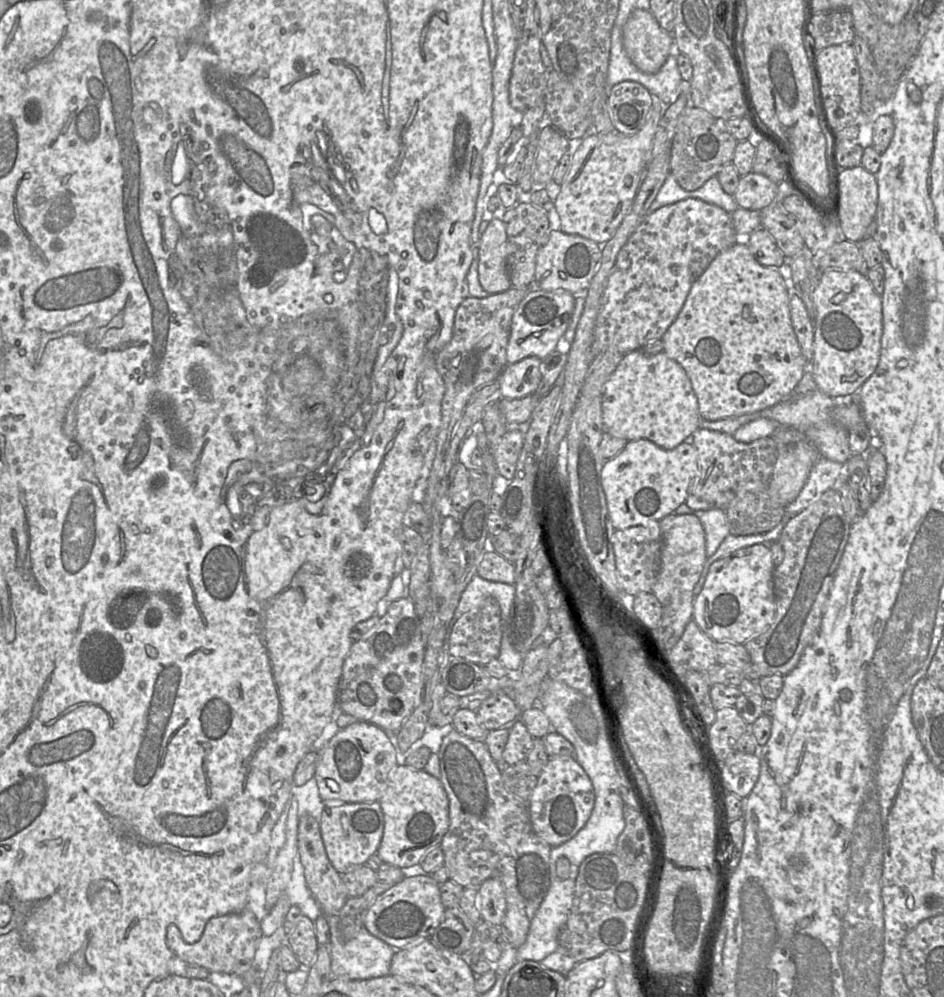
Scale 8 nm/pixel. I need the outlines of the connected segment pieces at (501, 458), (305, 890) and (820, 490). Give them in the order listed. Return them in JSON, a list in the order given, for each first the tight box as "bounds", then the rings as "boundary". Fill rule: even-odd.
[{"bounds":[490,430,524,481],"boundary":[[[509,430],[499,438],[496,445],[490,445],[497,472],[508,481],[514,477],[523,443],[524,433],[519,430]]]},{"bounds":[285,853,322,922],"boundary":[[[297,853],[294,857],[294,868],[288,887],[285,890],[291,905],[300,908],[302,914],[315,922],[322,913],[322,909],[309,890],[304,874],[304,867]]]},{"bounds":[785,457,844,515],"boundary":[[[820,457],[811,469],[807,481],[795,500],[785,507],[785,514],[796,515],[817,501],[821,495],[838,485],[844,474],[844,465]]]}]

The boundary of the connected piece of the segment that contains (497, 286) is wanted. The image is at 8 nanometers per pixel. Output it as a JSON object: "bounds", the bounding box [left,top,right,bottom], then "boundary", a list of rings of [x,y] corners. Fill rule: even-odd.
{"bounds":[478,219,512,294],"boundary":[[[491,219],[481,234],[478,246],[478,277],[489,294],[512,287],[507,269],[507,233],[503,220]]]}

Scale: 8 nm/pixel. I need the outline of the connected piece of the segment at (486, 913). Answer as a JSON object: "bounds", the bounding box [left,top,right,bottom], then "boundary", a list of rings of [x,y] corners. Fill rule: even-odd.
{"bounds":[478,877,506,925],"boundary":[[[491,877],[480,884],[478,905],[482,920],[493,925],[501,925],[506,911],[506,898],[500,879]]]}

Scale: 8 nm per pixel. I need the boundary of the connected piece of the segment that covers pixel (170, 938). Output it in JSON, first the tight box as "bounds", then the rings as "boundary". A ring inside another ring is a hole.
{"bounds":[166,908,262,974],"boundary":[[[245,908],[238,913],[211,918],[201,938],[195,943],[185,942],[178,928],[170,925],[167,928],[166,941],[178,961],[191,967],[202,967],[210,973],[232,974],[243,965],[253,965],[252,961],[262,935],[260,922],[249,908]]]}

